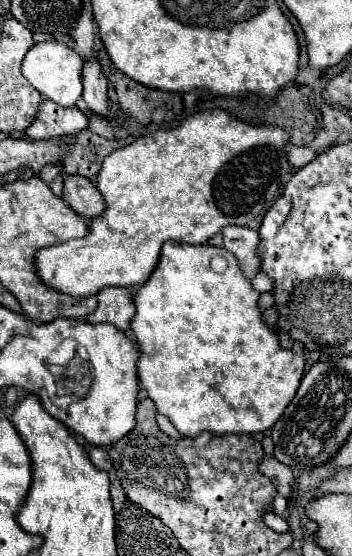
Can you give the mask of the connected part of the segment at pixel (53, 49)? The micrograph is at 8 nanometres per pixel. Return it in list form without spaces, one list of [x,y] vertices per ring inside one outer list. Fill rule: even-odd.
[[[36,43],[24,57],[22,75],[30,81],[34,89],[42,93],[42,97],[56,101],[64,107],[74,107],[82,97],[82,69],[84,59],[64,43]]]

